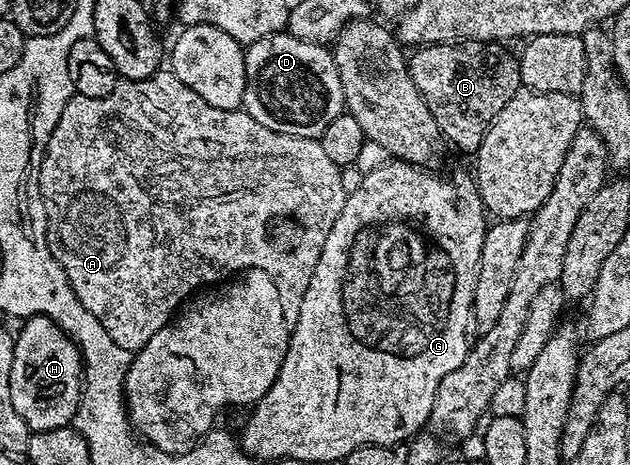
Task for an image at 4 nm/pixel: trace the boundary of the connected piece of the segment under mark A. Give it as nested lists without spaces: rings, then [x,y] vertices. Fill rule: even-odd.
[[[154,72],[139,81],[119,80],[114,90],[103,97],[74,95],[62,109],[39,167],[40,195],[46,212],[46,242],[52,255],[60,263],[76,299],[80,299],[86,310],[100,319],[104,331],[112,335],[117,345],[131,351],[146,346],[148,339],[152,339],[156,331],[168,324],[191,294],[211,283],[221,282],[224,277],[222,269],[268,271],[268,275],[272,275],[272,283],[276,283],[276,291],[280,291],[280,311],[286,309],[284,319],[290,317],[287,325],[293,327],[300,319],[300,303],[304,303],[304,291],[308,291],[308,283],[312,279],[312,271],[316,271],[320,251],[324,251],[328,231],[332,231],[332,223],[336,223],[348,196],[348,185],[346,189],[338,174],[341,173],[339,166],[324,155],[321,140],[272,131],[264,127],[264,123],[256,123],[256,119],[241,108],[212,107],[204,103],[204,99],[200,99],[192,87],[180,83],[174,72],[165,72]]]

